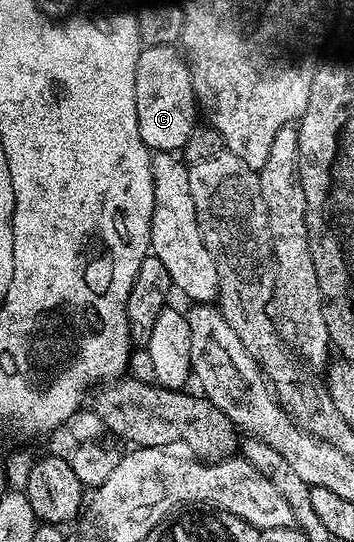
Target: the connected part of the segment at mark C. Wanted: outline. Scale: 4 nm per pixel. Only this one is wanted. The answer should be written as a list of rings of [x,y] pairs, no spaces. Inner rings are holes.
[[[154,45],[141,50],[134,77],[134,97],[138,105],[138,133],[142,133],[149,151],[176,153],[183,149],[198,126],[198,104],[190,69],[175,46]]]

